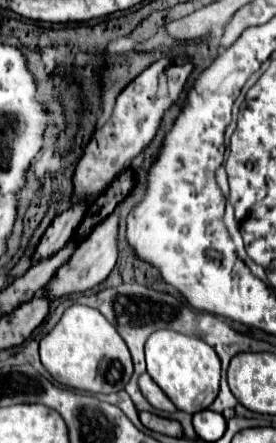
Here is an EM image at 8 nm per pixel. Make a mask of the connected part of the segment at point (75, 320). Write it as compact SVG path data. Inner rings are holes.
M71 305L65 309L59 323L41 339L39 355L53 379L81 391L117 393L133 375L131 355L121 335L97 309L85 305Z

